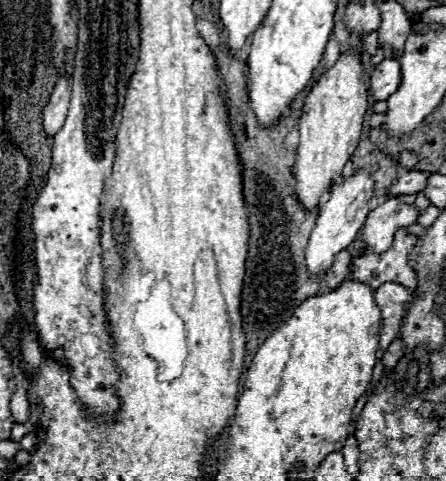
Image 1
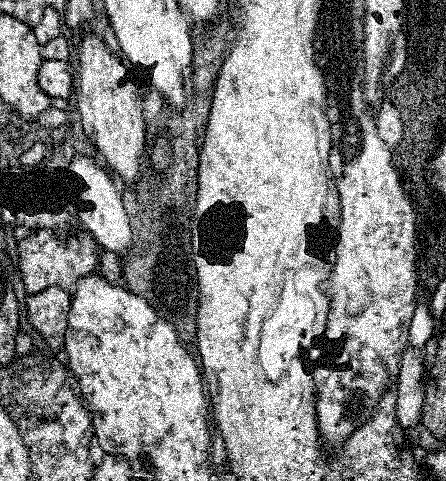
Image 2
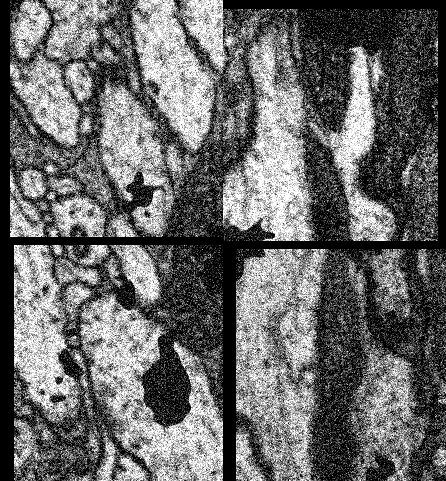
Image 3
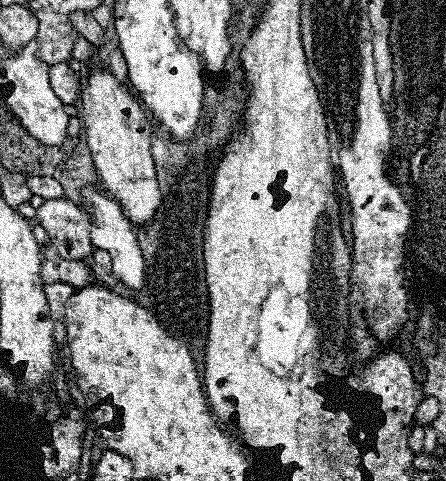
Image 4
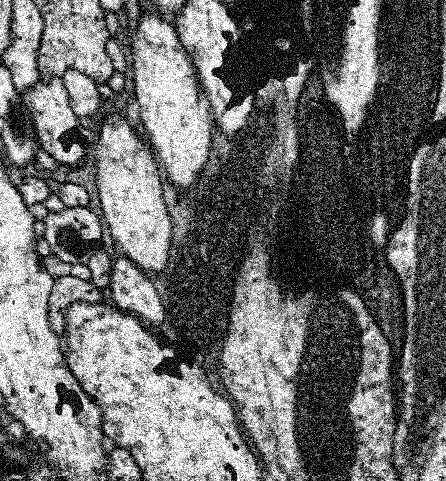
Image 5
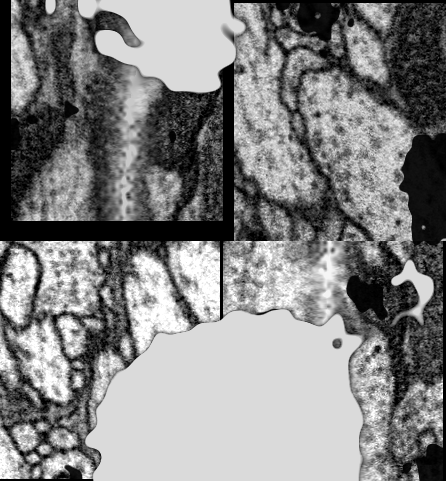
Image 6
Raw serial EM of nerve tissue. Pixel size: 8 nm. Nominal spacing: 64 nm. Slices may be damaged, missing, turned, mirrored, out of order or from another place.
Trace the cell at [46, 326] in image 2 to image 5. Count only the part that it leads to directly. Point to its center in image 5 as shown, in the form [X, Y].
[68, 290]

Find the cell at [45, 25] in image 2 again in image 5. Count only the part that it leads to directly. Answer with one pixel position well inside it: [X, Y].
[75, 37]

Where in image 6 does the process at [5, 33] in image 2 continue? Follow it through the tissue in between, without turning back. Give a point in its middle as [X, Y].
[43, 363]

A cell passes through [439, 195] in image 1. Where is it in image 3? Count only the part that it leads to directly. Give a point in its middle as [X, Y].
[33, 183]

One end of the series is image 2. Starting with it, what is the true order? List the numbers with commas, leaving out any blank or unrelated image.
2, 1, 4, 3, 6, 5

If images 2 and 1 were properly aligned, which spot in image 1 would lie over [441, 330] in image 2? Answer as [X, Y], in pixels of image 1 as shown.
[4, 330]

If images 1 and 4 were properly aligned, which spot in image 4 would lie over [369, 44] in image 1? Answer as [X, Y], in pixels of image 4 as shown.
[76, 44]

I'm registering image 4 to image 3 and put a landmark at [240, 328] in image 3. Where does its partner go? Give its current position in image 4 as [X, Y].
[228, 320]

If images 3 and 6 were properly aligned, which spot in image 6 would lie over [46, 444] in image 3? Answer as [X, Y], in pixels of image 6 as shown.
[267, 212]

